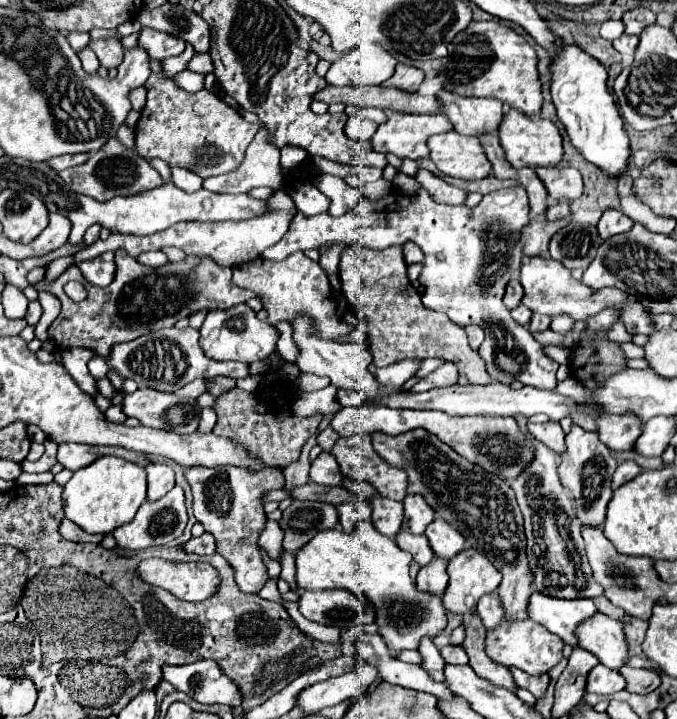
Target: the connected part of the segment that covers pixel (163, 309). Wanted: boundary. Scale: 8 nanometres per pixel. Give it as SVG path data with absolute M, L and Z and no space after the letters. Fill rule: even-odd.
M116 250L116 276L106 288L90 286L90 282L80 280L80 270L70 266L54 282L38 282L36 288L54 294L62 302L60 316L50 326L50 336L60 350L68 348L88 348L94 354L106 358L114 344L130 342L150 330L162 330L174 326L180 318L192 316L200 310L232 308L250 298L258 298L256 292L240 288L232 282L230 266L220 266L208 256L186 256L182 262L168 262L160 268L146 268L138 264L124 250ZM76 280L86 286L88 298L84 302L72 302L64 294L64 284Z

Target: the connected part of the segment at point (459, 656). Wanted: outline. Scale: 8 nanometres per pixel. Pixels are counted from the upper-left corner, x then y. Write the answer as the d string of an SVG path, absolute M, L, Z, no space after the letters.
M448 644L448 646L444 646L442 650L440 650L440 654L442 654L442 658L444 658L444 662L446 664L468 664L468 658L466 658L466 652L462 650L462 646L452 646L452 644Z

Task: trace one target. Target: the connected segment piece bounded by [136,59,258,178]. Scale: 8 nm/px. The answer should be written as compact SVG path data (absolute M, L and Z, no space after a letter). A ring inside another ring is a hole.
M151 59L150 67L152 73L144 84L148 102L136 126L136 152L146 160L160 158L170 168L180 166L202 178L236 170L256 136L258 124L246 122L234 108L208 90L194 94L182 90L172 78L163 75L160 61ZM204 146L212 146L212 150L198 150Z

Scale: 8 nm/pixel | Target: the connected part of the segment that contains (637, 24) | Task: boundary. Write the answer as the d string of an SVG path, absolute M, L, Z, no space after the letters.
M634 8L622 16L622 22L626 26L626 34L640 36L646 26L656 22L656 14L650 12L648 8Z

